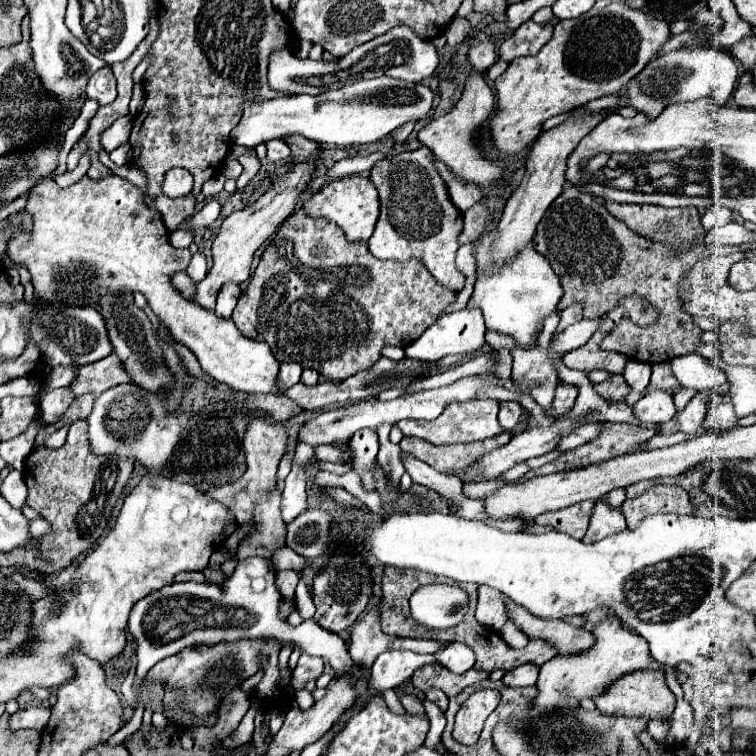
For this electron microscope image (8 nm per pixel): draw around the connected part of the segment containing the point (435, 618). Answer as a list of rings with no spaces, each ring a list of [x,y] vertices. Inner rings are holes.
[[[428,584],[412,594],[410,610],[414,620],[428,628],[450,628],[462,622],[468,610],[468,596],[458,586]]]

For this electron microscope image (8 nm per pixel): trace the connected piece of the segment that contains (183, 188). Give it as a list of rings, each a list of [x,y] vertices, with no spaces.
[[[170,170],[166,174],[166,180],[162,184],[162,190],[166,196],[170,198],[180,198],[186,196],[192,188],[192,178],[186,170]]]

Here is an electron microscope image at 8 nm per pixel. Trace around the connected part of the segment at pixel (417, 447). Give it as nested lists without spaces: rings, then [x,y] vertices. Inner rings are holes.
[[[502,432],[490,440],[470,442],[470,444],[450,444],[450,446],[434,446],[422,438],[404,436],[400,442],[402,452],[410,452],[418,460],[430,464],[434,470],[442,474],[456,474],[474,462],[474,458],[482,456],[482,452],[490,452],[508,442],[508,432]]]

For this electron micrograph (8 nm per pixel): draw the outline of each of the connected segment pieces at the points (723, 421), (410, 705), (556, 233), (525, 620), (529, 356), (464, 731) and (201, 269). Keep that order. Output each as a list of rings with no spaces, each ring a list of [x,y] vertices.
[[[710,400],[708,402],[708,410],[706,410],[706,418],[704,418],[704,426],[706,428],[720,428],[720,430],[730,430],[736,424],[736,416],[734,410],[730,408],[730,402],[726,400]]]
[[[396,688],[396,694],[398,694],[398,698],[400,698],[400,702],[402,702],[402,706],[406,708],[406,712],[408,712],[408,714],[426,716],[426,710],[424,710],[422,702],[420,702],[414,694],[408,694],[408,692],[404,692],[402,688]]]
[[[568,184],[562,196],[550,204],[546,216],[542,216],[534,236],[534,248],[550,262],[564,288],[558,310],[564,310],[574,302],[584,302],[584,318],[594,320],[614,308],[618,300],[628,294],[640,294],[658,308],[658,322],[636,332],[636,338],[618,338],[610,344],[604,340],[600,348],[620,352],[636,362],[656,364],[692,354],[696,344],[700,344],[702,330],[678,304],[678,284],[690,266],[708,254],[704,246],[690,248],[678,256],[678,252],[672,252],[670,244],[638,236],[622,224],[622,220],[614,220],[614,216],[606,212],[604,204],[584,192],[584,188]]]
[[[506,600],[506,610],[508,620],[512,620],[528,638],[552,644],[562,656],[580,654],[592,648],[596,642],[594,634],[584,628],[574,628],[562,620],[538,620],[536,616],[530,616],[530,612],[510,600]]]
[[[532,348],[532,350],[514,350],[514,366],[512,380],[524,382],[538,388],[538,404],[548,410],[554,400],[554,384],[558,384],[558,376],[552,368],[548,350]]]
[[[490,688],[478,690],[470,695],[456,714],[454,738],[462,744],[476,744],[486,718],[496,709],[500,699],[500,692]]]
[[[198,250],[196,254],[192,254],[192,260],[190,260],[190,264],[186,266],[184,272],[192,278],[192,282],[200,282],[200,280],[206,276],[206,268],[208,268],[206,254]]]

